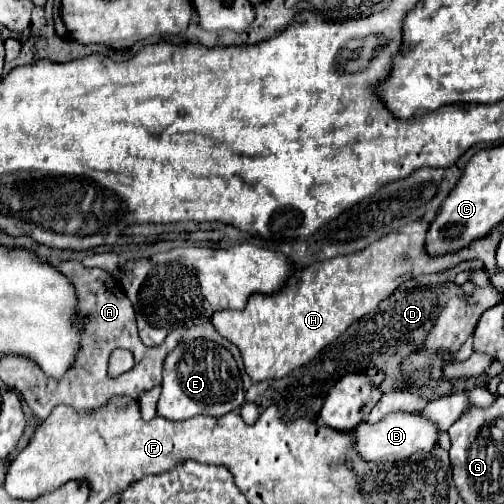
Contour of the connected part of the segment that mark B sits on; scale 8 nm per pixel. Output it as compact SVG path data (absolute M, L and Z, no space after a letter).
M390 413L378 423L360 423L354 431L354 445L352 449L356 455L360 455L364 461L400 461L410 457L412 453L424 449L430 451L434 445L438 445L438 427L432 425L430 421L422 419L418 413Z

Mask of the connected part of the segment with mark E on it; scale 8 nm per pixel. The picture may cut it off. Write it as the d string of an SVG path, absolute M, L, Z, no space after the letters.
M192 339L182 341L164 361L164 379L162 395L158 401L158 415L170 421L184 421L196 415L220 417L244 403L244 389L238 365L232 353L210 341L210 339Z

